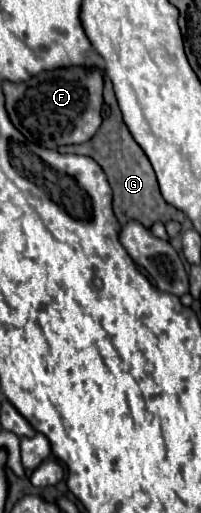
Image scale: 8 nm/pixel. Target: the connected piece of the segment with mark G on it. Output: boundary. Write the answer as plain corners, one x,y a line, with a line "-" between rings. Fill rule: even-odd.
109,78
105,82
105,102
107,102
111,114
103,120
101,128
97,130
97,136
91,142
77,144
77,146
63,146
61,150
71,152
71,154
87,154
105,170
107,180
113,188
113,210
115,210
115,216
117,216
121,226
125,226
131,220
141,222
145,228
151,228
155,222
163,222
163,224
169,220
183,222
185,214
163,200
149,158
145,156
141,146
133,140
129,128
125,126
125,122
121,118
121,112
119,112

